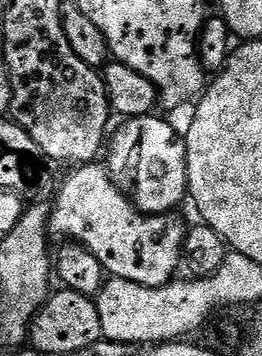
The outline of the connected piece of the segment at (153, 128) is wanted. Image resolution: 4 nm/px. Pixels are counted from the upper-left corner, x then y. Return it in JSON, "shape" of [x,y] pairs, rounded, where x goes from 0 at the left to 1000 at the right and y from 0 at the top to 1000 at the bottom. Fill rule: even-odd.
{"shape":[[[580,317],[553,326],[489,331],[458,343],[454,371],[439,382],[427,376],[416,390],[416,424],[424,413],[424,438],[401,449],[412,472],[443,469],[454,480],[489,480],[500,489],[500,514],[515,522],[515,548],[508,567],[550,604],[630,604],[664,596],[664,581],[695,559],[718,556],[714,534],[714,404],[702,382],[683,379],[622,334],[603,334],[603,320]]]}

